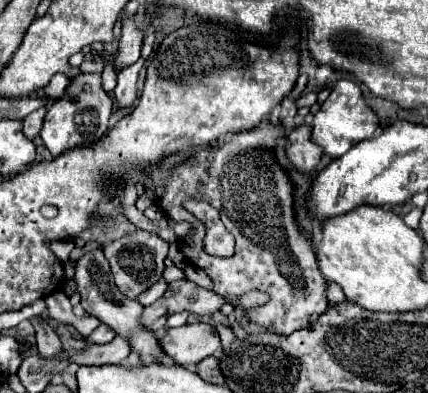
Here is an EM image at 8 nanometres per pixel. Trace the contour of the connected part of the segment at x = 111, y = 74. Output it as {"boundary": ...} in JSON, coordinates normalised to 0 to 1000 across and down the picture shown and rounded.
{"boundary":[[[243,137],[250,145],[250,158],[245,160],[245,173],[241,173],[241,188],[236,188],[236,214],[241,224],[259,239],[269,214],[273,214],[273,183],[264,168],[264,142],[257,137]]]}

